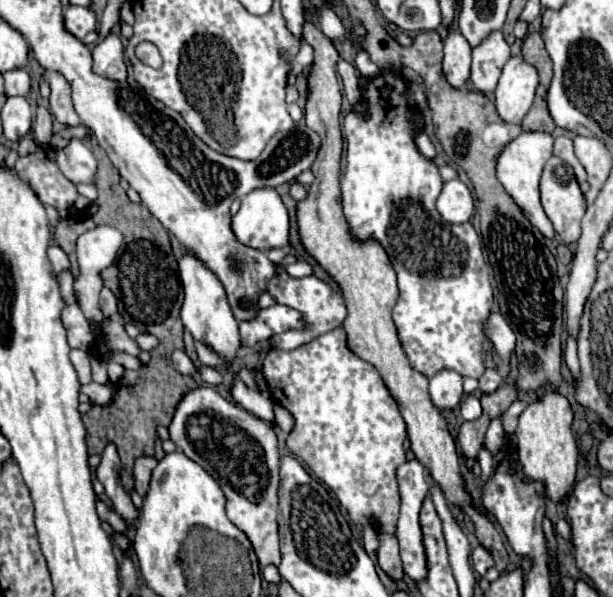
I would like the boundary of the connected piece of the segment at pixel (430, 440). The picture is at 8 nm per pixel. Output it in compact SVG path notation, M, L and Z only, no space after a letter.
M307 21L303 27L305 41L315 49L315 61L311 65L309 77L307 77L307 101L305 101L305 123L309 129L313 129L321 137L321 147L315 163L311 165L311 171L315 175L313 183L309 185L307 197L297 203L297 227L299 227L299 239L305 251L325 269L325 273L331 275L331 279L339 285L339 291L347 305L347 317L343 321L343 329L347 333L347 345L351 351L371 363L393 399L399 405L399 413L405 419L407 425L407 439L411 441L411 449L415 457L427 467L429 475L441 485L445 497L449 503L459 505L465 509L465 513L475 523L477 539L485 549L489 549L495 557L495 569L499 573L505 571L509 563L509 555L505 551L501 533L493 527L493 523L477 513L471 503L469 495L463 487L463 479L459 473L459 457L455 443L449 435L447 423L439 409L431 403L429 391L427 391L427 377L419 371L415 371L401 347L401 341L397 337L397 329L391 319L391 309L399 297L397 289L397 275L391 267L391 261L381 247L379 241L367 239L357 241L349 227L347 219L341 209L341 189L339 189L339 177L341 177L341 151L343 151L343 137L339 127L339 111L341 111L341 93L337 85L337 59L339 53L331 39L323 35L323 31Z

